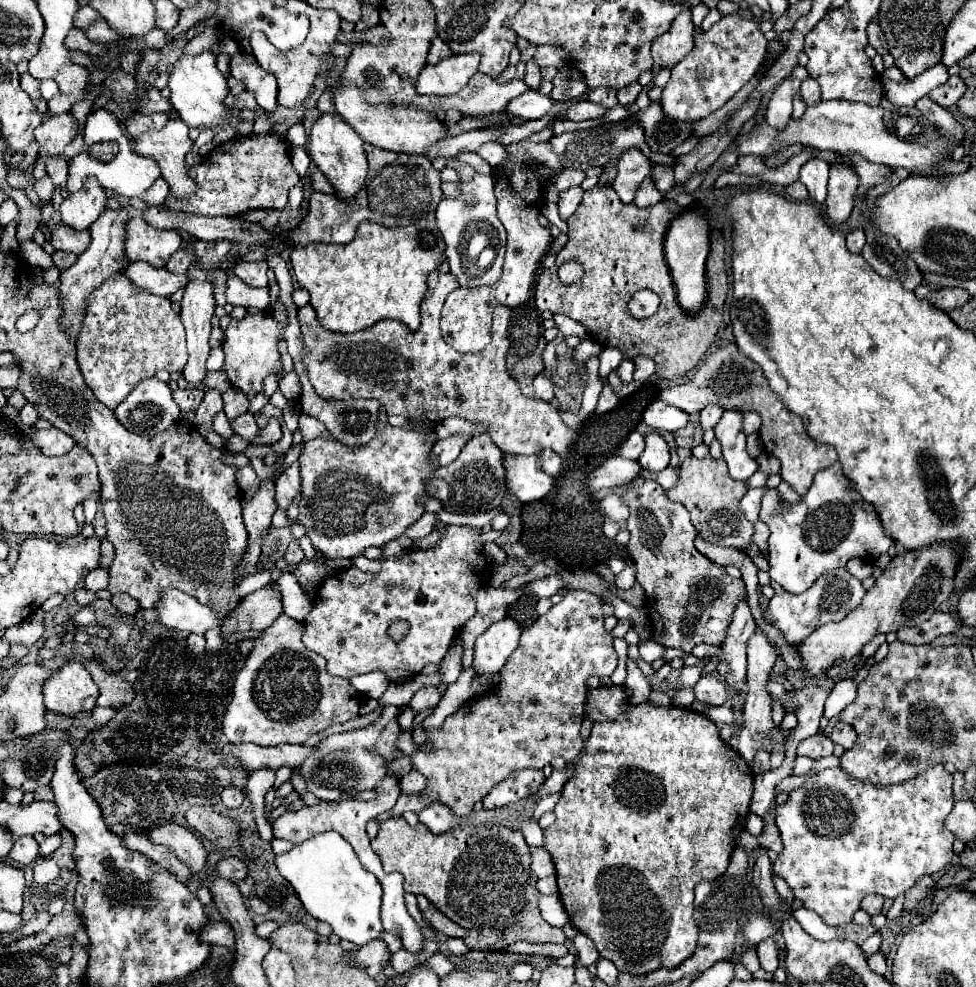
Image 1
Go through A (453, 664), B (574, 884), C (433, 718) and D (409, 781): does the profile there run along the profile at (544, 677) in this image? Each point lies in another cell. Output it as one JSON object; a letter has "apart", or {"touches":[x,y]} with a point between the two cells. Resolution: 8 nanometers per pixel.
{"A":"apart","B":{"touches":[582,749]},"C":{"touches":[448,716]},"D":{"touches":[424,785]}}

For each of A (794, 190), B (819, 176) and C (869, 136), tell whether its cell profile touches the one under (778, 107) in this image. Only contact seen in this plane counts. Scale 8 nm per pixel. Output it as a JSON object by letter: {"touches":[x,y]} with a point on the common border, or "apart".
{"A":"apart","B":"apart","C":{"touches":[775,126]}}

